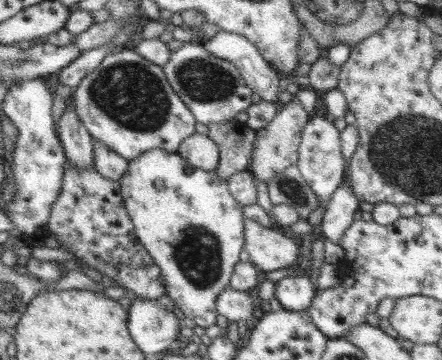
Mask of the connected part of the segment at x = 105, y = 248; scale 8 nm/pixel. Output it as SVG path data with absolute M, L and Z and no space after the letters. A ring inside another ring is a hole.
M66 160L60 195L52 205L47 229L56 235L60 249L70 251L85 263L81 265L96 269L137 297L156 299L167 295L161 269L136 237L121 197L121 185L103 178L95 168L79 170Z

